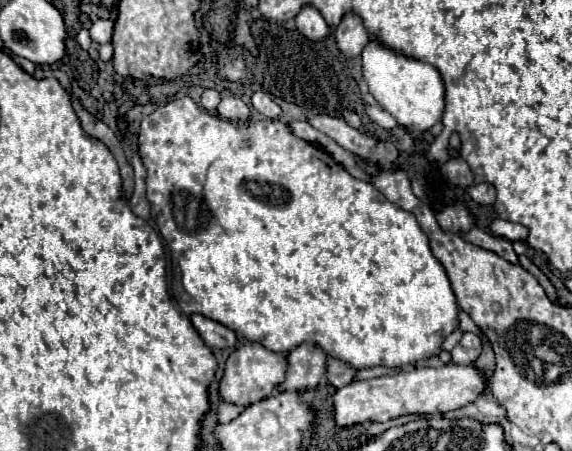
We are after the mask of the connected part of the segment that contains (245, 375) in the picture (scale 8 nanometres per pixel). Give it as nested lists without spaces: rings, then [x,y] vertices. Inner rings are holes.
[[[243,343],[225,361],[225,373],[219,381],[219,395],[223,401],[233,405],[243,405],[243,407],[253,405],[265,399],[283,381],[285,369],[287,369],[287,361],[283,353],[269,351],[263,345]]]

